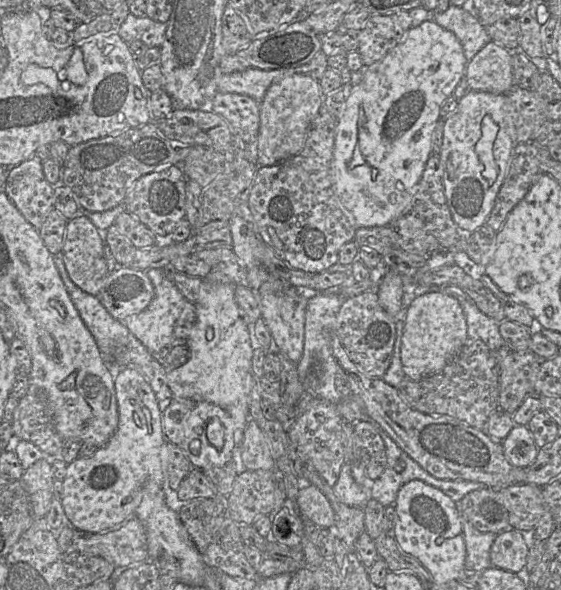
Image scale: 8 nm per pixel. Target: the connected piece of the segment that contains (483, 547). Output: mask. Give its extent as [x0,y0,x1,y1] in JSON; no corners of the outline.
[455,501,497,572]

